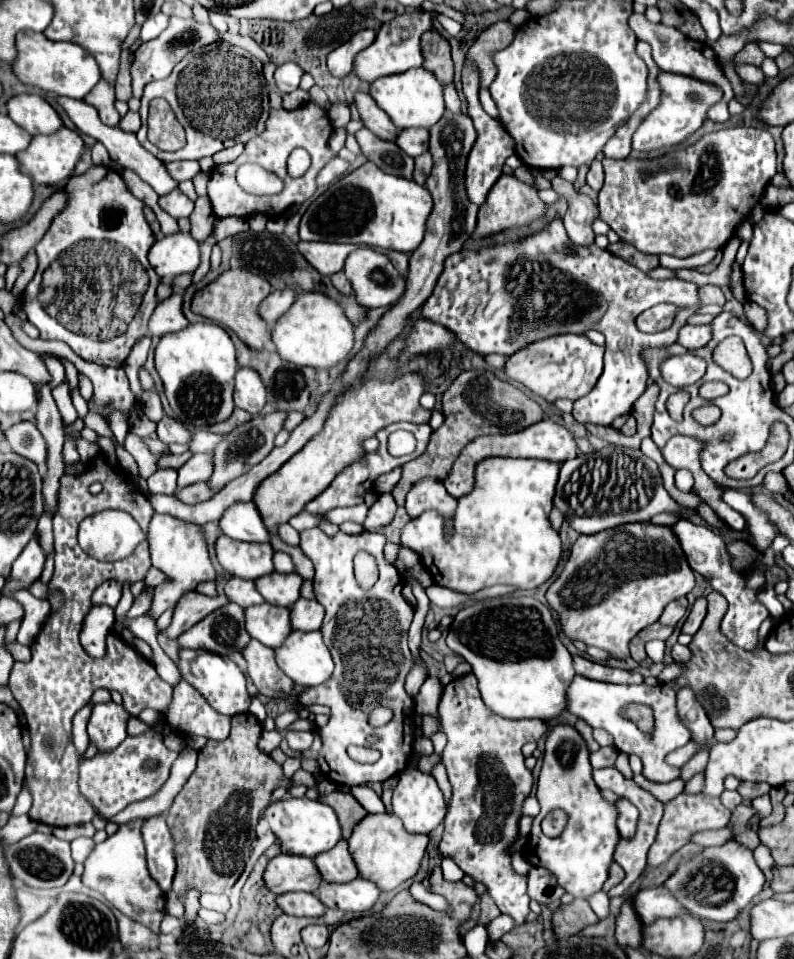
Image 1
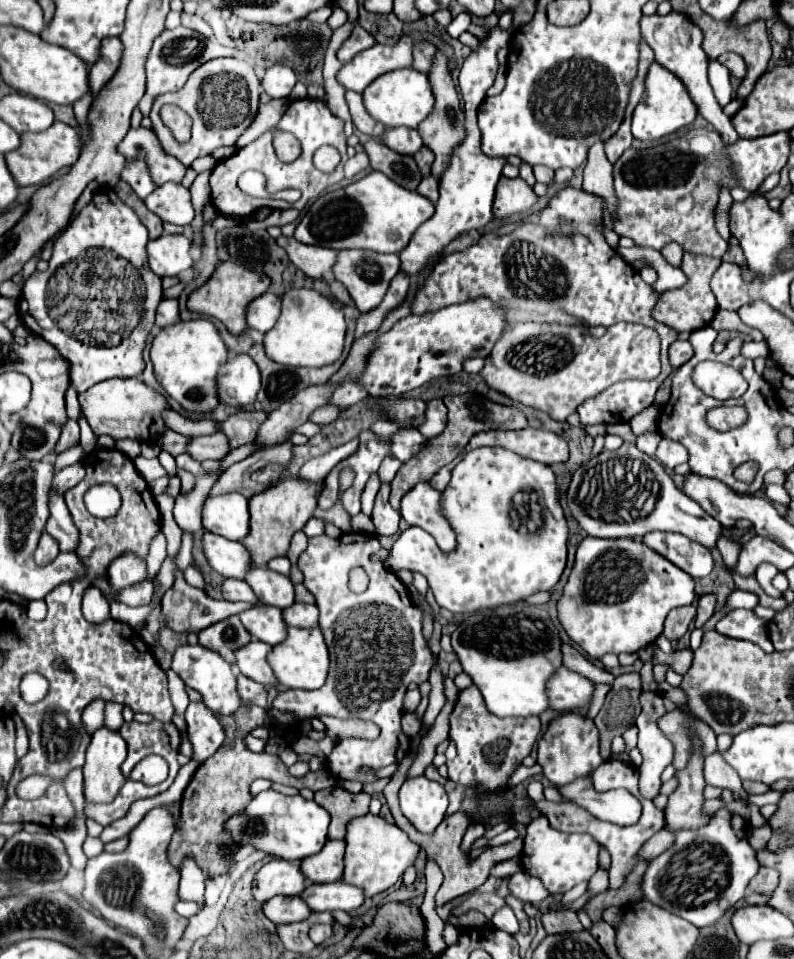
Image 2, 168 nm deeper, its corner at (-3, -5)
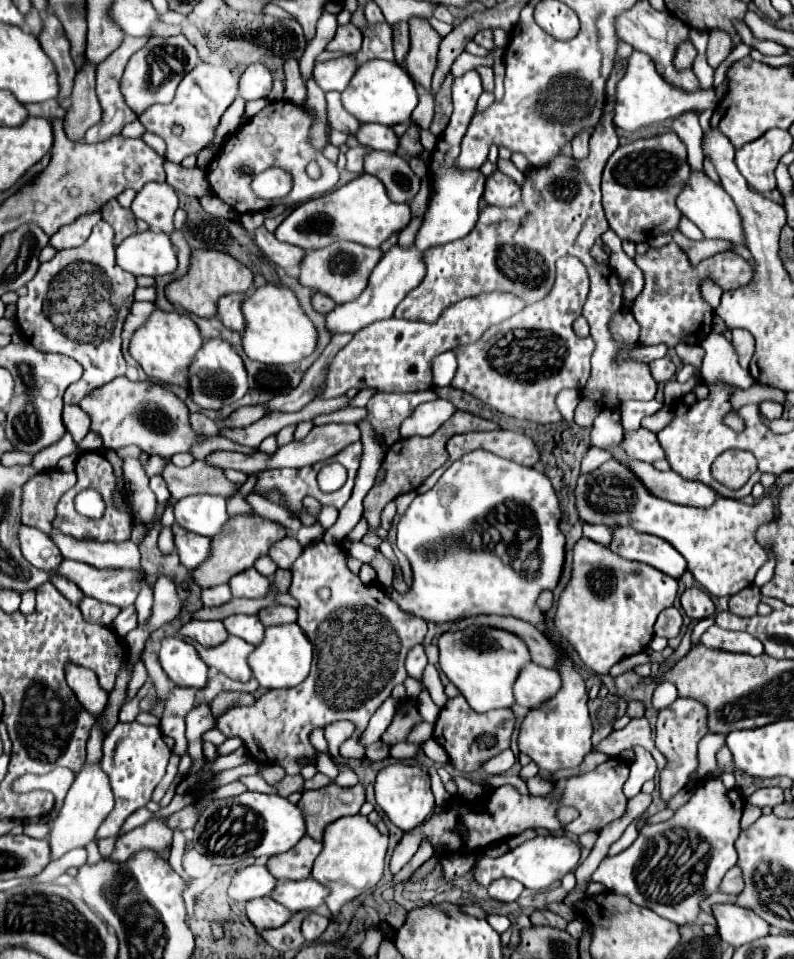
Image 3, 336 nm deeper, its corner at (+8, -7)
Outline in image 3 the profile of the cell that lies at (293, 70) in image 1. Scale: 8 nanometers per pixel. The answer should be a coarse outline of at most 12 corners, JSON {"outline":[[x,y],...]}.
{"outline":[[252,64],[240,78],[244,100],[268,98],[274,76]]}

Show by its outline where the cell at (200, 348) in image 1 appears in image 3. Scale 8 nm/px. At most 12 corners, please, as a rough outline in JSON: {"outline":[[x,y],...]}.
{"outline":[[154,310],[130,356],[158,384],[188,386],[202,348],[184,314]]}

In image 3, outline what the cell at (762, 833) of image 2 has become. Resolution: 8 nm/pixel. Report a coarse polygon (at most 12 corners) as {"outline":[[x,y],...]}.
{"outline":[[746,806],[742,828],[750,828],[762,816],[760,808]]}

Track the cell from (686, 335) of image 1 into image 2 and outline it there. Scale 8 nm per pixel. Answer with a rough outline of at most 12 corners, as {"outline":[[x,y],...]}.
{"outline":[[675,340],[669,346],[669,364],[673,370],[691,356],[689,340]]}

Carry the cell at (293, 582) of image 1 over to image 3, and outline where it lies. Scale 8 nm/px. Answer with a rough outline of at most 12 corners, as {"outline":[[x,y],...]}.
{"outline":[[256,568],[232,576],[234,598],[264,598],[270,580]]}

